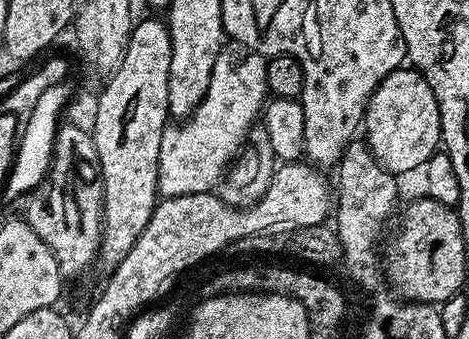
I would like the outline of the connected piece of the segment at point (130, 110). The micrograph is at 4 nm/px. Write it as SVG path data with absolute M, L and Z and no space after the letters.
M151 16L155 18L143 18L134 23L131 28L131 35L127 41L127 47L123 53L123 59L120 60L118 66L115 67L111 78L107 82L107 87L99 94L99 103L95 106L95 130L93 129L93 137L95 139L95 147L97 148L97 160L99 161L99 171L103 177L103 234L99 238L99 256L98 265L104 266L107 272L114 270L117 264L121 264L121 260L125 260L125 256L129 252L129 248L133 248L133 244L137 240L137 236L141 236L141 232L145 232L145 224L149 224L149 216L153 216L155 204L160 197L159 193L159 153L161 152L161 136L163 131L169 125L169 115L167 112L167 101L169 100L169 56L171 55L171 37L167 31L167 23L162 17Z

